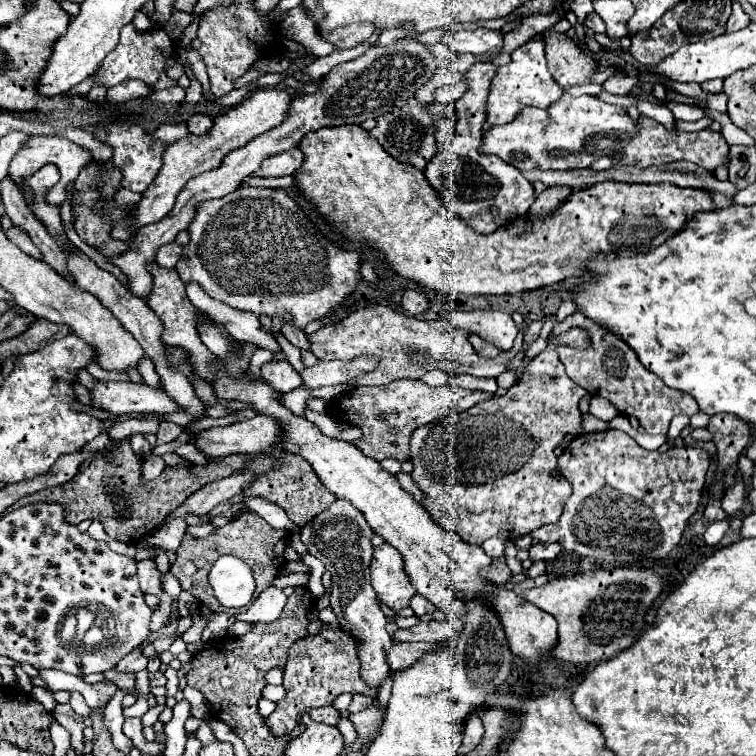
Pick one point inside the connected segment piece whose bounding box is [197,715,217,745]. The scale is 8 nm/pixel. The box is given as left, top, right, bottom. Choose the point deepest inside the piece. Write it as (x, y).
(204, 734)

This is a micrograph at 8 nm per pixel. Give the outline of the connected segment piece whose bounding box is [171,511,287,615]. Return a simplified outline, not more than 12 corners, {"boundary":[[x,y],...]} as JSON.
{"boundary":[[255,511],[203,539],[185,535],[171,573],[199,603],[221,605],[207,579],[221,555],[253,569],[253,601],[285,565],[287,529]]}

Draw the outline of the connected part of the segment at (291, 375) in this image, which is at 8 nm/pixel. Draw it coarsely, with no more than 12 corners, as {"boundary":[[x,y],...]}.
{"boundary":[[287,361],[265,363],[261,375],[277,393],[301,387]]}

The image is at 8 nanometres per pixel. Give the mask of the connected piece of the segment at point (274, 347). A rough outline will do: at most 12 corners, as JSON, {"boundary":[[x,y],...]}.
{"boundary":[[191,283],[187,295],[193,305],[217,319],[239,339],[271,353],[277,341],[261,331],[253,313],[237,311],[211,299]]}

